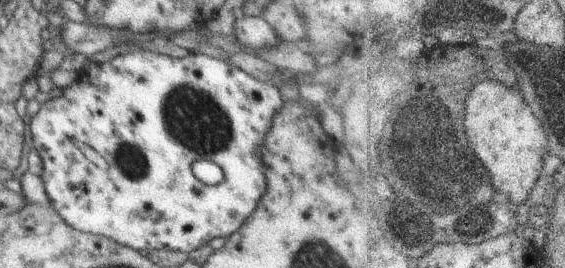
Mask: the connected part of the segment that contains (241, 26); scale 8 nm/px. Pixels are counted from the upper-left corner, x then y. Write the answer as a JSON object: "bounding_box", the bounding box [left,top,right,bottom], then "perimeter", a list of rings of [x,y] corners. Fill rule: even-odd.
{"bounding_box":[233,16,279,49],"perimeter":[[[262,16],[236,19],[233,27],[233,34],[246,47],[261,49],[279,43],[277,32]]]}

